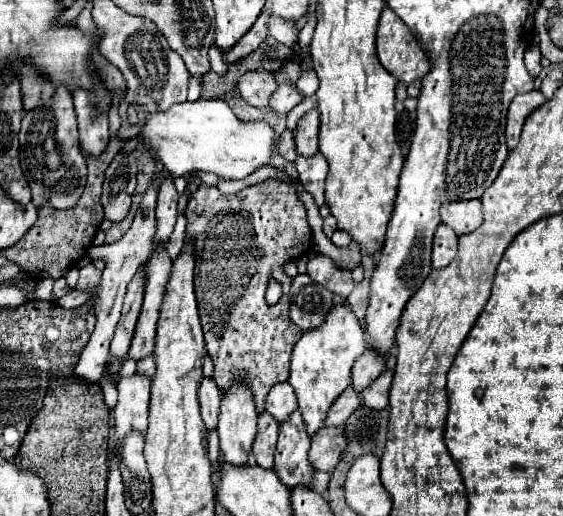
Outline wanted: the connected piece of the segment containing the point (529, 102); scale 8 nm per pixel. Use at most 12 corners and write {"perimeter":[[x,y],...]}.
{"perimeter":[[541,91],[517,95],[507,115],[507,147],[517,147],[529,113],[547,99]]}

